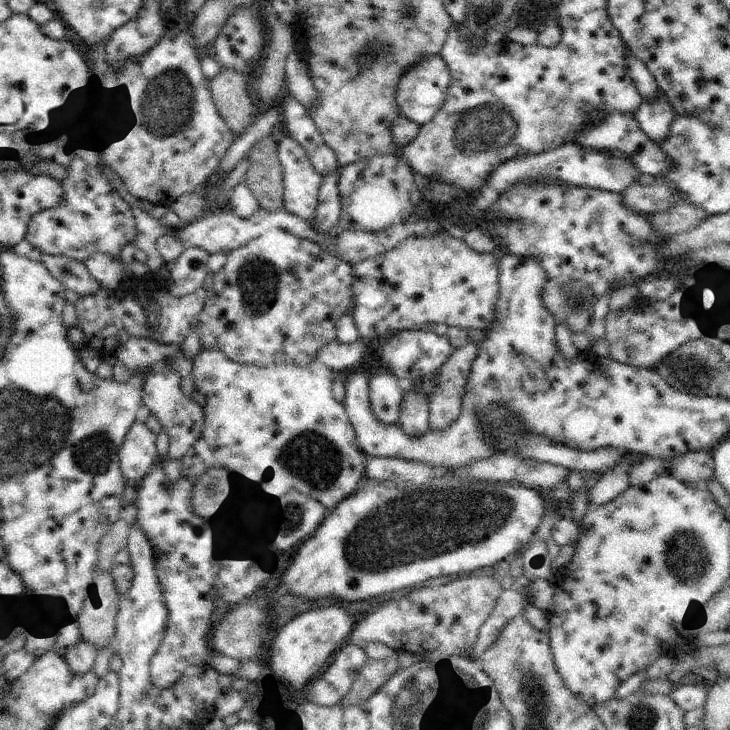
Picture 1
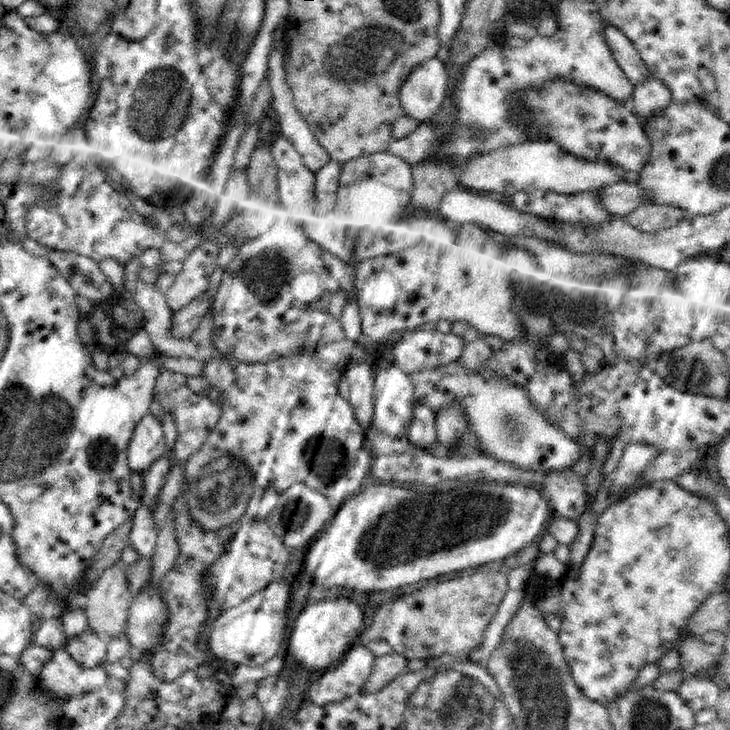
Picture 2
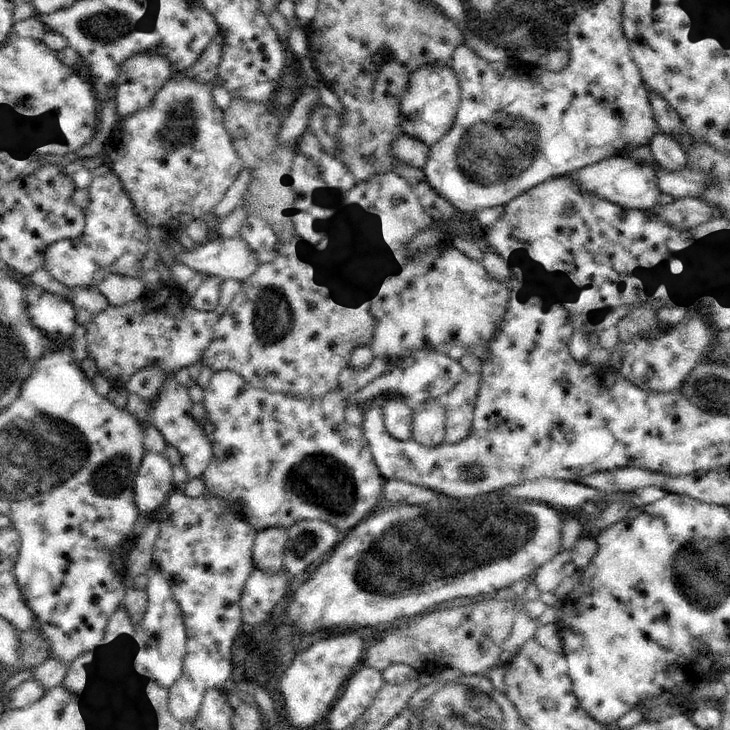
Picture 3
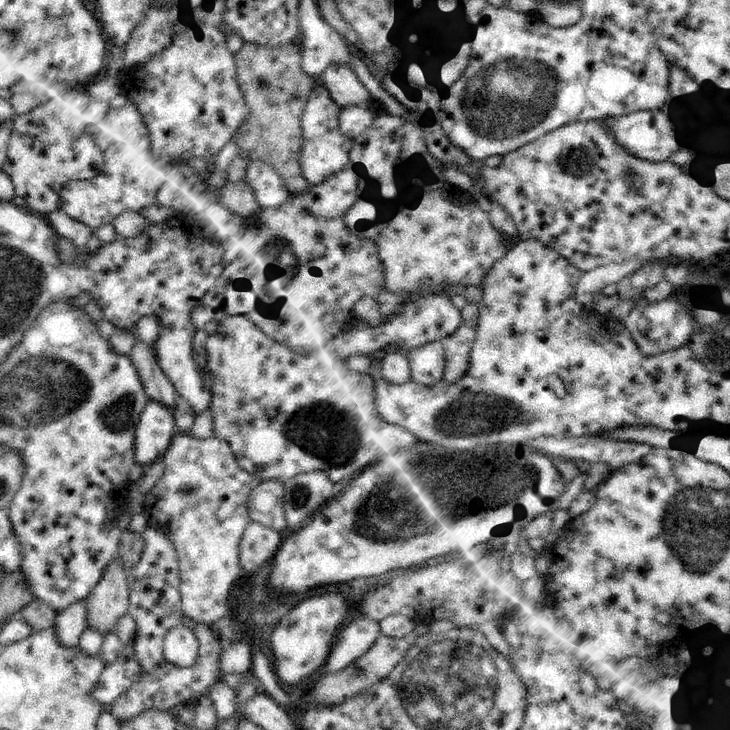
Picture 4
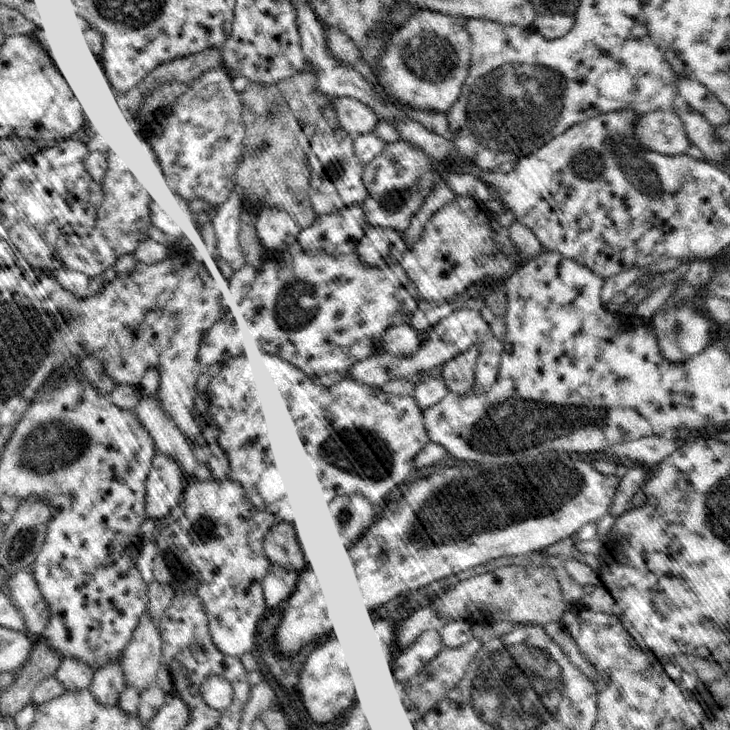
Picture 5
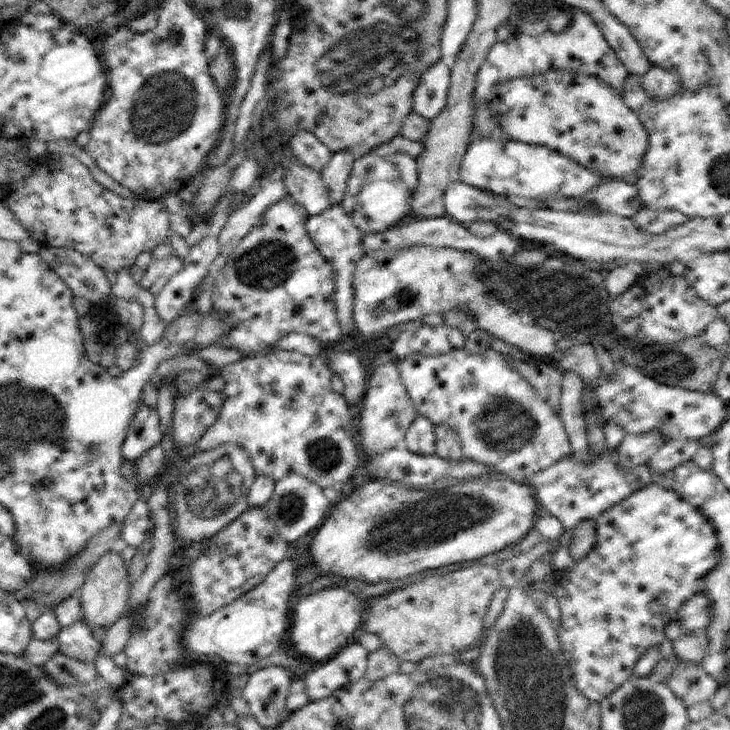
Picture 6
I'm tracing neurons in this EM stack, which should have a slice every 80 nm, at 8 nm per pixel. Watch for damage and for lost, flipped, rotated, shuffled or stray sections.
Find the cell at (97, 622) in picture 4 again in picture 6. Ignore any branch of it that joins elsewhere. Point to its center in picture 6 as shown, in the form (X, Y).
(106, 591)

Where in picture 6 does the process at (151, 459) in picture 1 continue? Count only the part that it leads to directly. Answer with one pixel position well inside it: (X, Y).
(145, 433)

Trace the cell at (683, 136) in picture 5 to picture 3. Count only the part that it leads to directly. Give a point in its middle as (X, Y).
(629, 182)

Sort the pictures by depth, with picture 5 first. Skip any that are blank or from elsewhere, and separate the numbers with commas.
5, 4, 3, 1, 2, 6

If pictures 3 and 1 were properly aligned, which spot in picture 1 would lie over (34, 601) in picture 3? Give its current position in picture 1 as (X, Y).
(17, 577)

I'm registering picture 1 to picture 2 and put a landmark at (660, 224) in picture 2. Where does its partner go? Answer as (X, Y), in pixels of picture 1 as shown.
(666, 226)

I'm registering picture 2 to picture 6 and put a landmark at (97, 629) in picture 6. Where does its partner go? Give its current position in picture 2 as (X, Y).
(103, 631)

